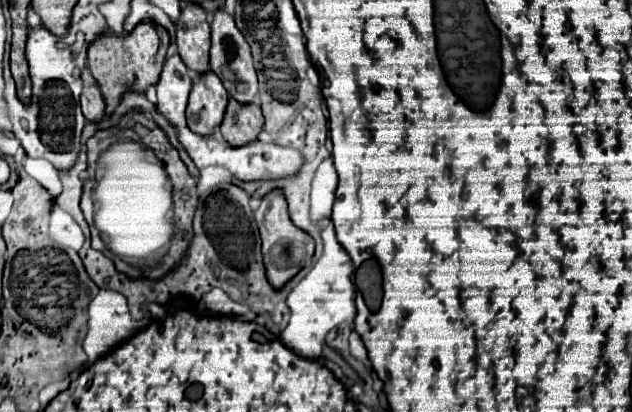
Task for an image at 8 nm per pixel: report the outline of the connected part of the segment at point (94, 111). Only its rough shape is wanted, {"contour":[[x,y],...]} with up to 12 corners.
{"contour":[[95,80],[83,88],[81,108],[87,120],[101,120],[105,100]]}

